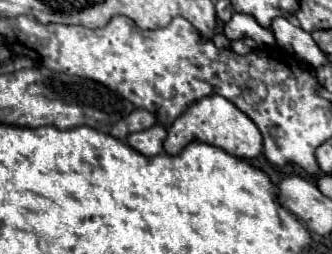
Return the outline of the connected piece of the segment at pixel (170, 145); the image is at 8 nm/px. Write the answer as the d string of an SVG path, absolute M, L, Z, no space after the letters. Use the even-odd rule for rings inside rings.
M205 96L191 104L169 128L169 136L165 140L165 152L167 154L179 154L189 142L205 142L211 146L217 146L231 156L251 160L257 158L263 150L263 138L259 128L253 124L249 116L245 116L233 102L225 100L223 96Z

